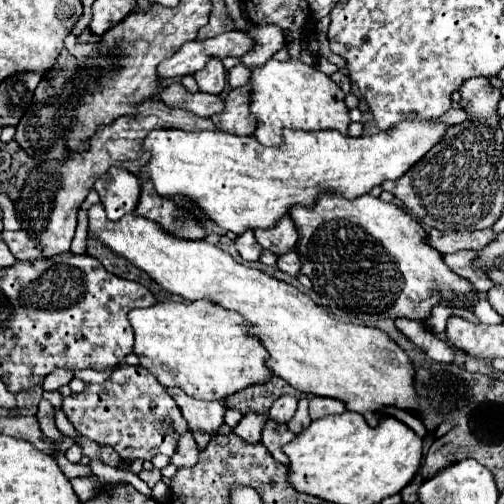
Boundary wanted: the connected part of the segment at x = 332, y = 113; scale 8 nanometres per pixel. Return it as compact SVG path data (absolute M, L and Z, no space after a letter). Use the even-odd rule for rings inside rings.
M269 60L263 68L255 68L249 80L251 86L251 112L257 116L257 130L255 130L255 138L263 144L263 146L281 146L281 132L285 128L289 130L305 130L305 132L313 132L313 130L337 130L343 136L349 136L349 108L345 106L345 92L323 72L315 70L313 66L307 66L299 60L287 60L287 62L277 62L277 60Z

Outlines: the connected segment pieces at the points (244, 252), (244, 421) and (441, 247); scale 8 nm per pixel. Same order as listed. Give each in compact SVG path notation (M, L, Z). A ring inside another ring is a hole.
M253 232L241 234L241 236L235 240L235 246L237 246L239 254L243 256L243 260L247 260L247 262L255 262L255 260L259 260L261 254L263 254L263 248L257 244Z
M249 412L241 418L241 422L233 428L235 434L239 434L245 442L259 442L261 440L261 432L263 432L263 426L265 422L269 420L267 414L255 414L255 412Z
M491 228L475 230L475 232L439 232L429 230L429 244L441 254L451 254L459 250L481 250L491 244L497 234Z

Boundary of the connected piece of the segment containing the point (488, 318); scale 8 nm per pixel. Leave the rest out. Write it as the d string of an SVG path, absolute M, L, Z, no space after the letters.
M483 294L479 296L479 300L477 300L475 308L473 308L473 314L475 314L483 324L499 324L499 322L501 322L499 314L491 308L491 304L485 300Z

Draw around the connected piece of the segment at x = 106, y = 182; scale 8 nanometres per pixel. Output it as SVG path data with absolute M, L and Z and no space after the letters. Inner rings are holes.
M111 168L95 182L95 192L105 206L105 212L111 220L119 220L121 216L135 210L141 186L139 180L121 168Z

